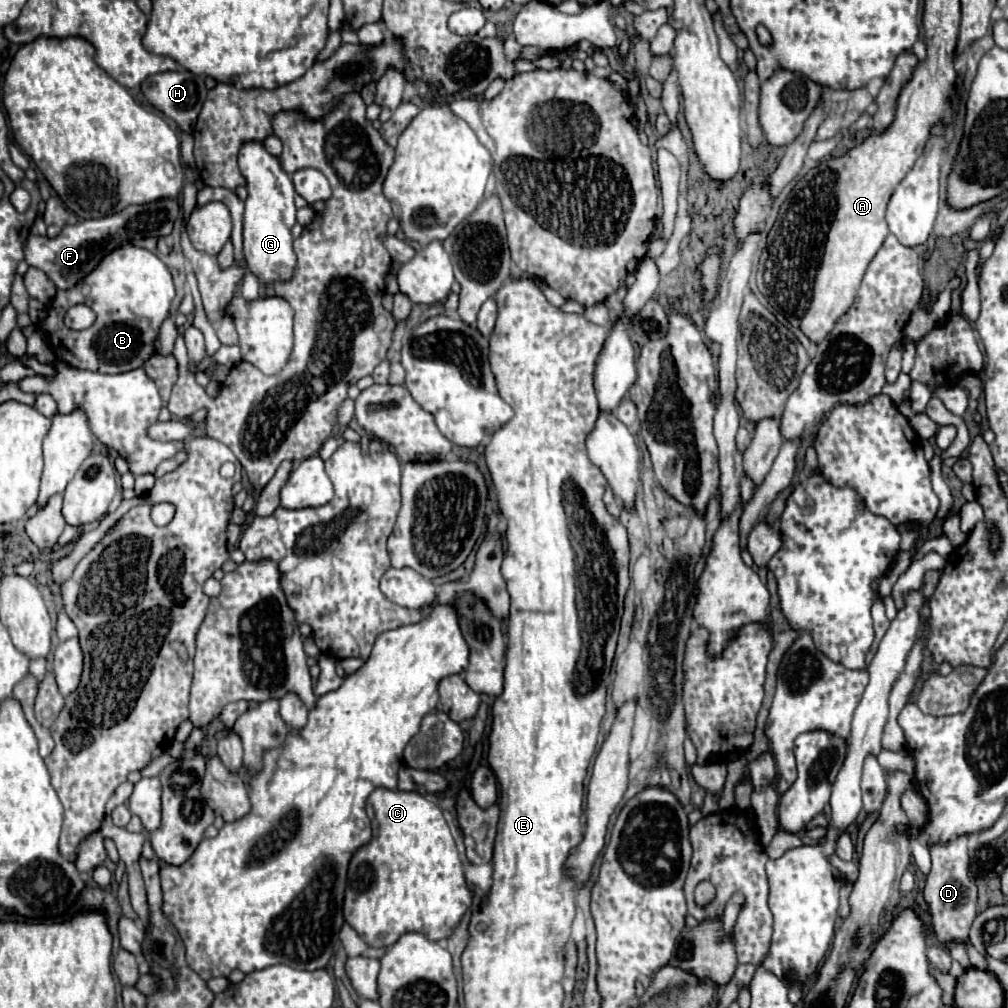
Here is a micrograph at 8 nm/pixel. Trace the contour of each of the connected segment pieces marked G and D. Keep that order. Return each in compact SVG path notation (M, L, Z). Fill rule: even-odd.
M247 141L239 149L239 169L247 181L247 199L243 215L243 255L247 267L261 283L273 285L277 279L287 281L295 267L291 227L295 225L295 187L291 177L281 169L279 157L267 153L261 141Z
M957 837L957 841L929 847L933 869L923 893L933 915L933 933L943 945L951 939L965 939L969 943L969 925L973 921L973 913L977 913L977 887L969 879L967 839L969 837Z

